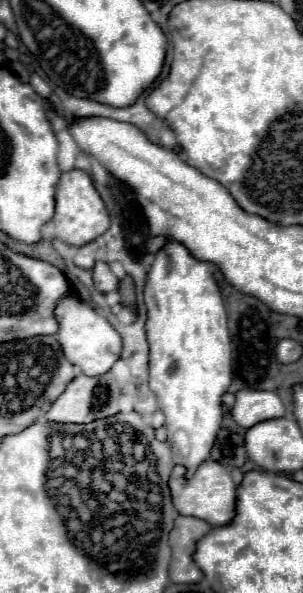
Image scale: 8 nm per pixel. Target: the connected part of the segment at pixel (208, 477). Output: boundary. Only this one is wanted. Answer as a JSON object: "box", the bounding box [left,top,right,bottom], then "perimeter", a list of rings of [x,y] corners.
{"box":[170,459,236,527],"perimeter":[[[208,459],[192,479],[184,477],[184,469],[180,465],[174,467],[170,477],[170,489],[172,489],[172,501],[180,515],[192,515],[198,519],[208,521],[212,527],[224,527],[228,525],[236,515],[236,485],[230,477],[228,467]]]}

